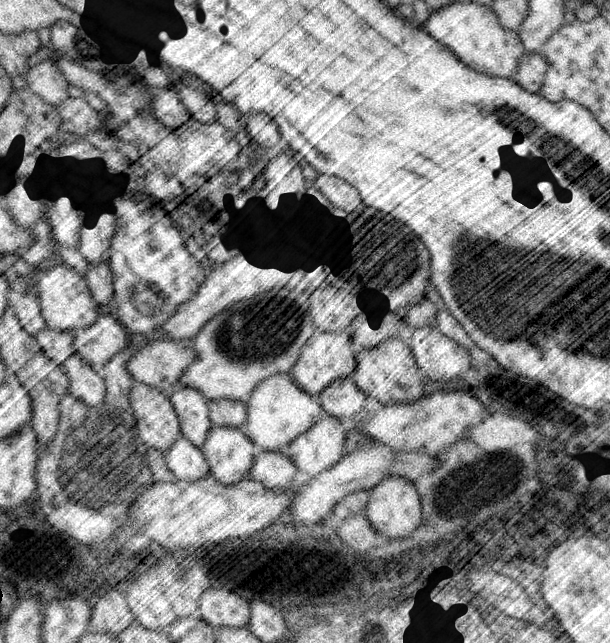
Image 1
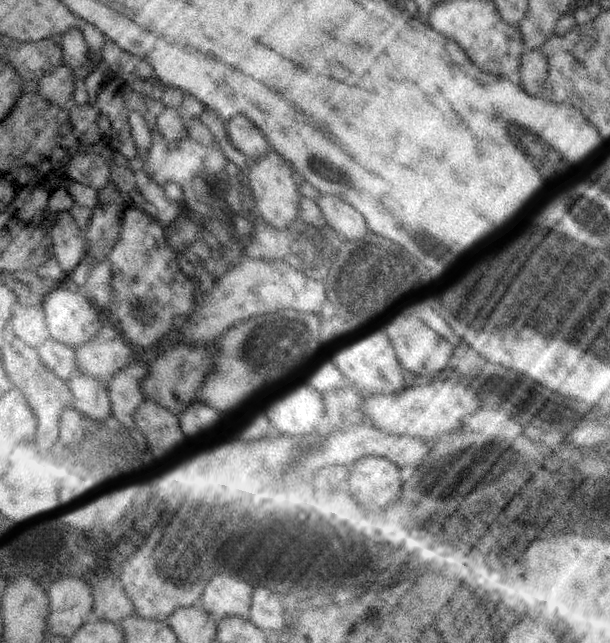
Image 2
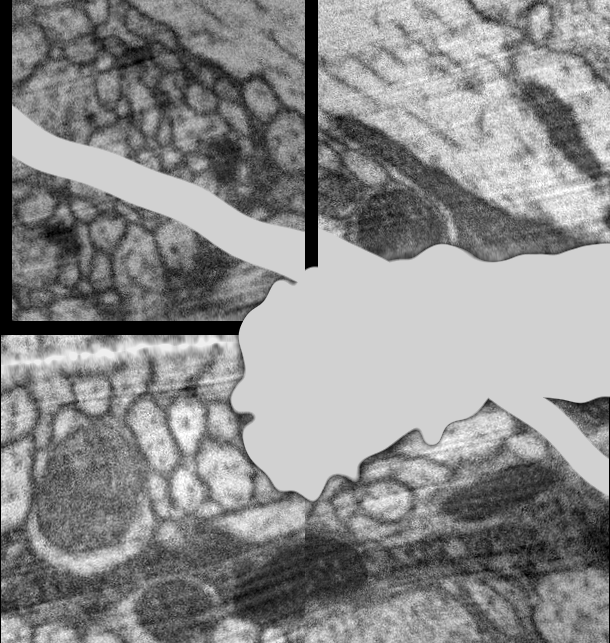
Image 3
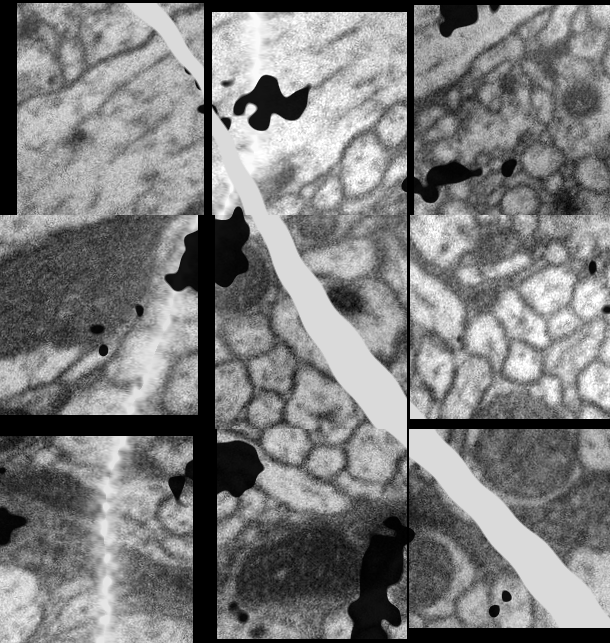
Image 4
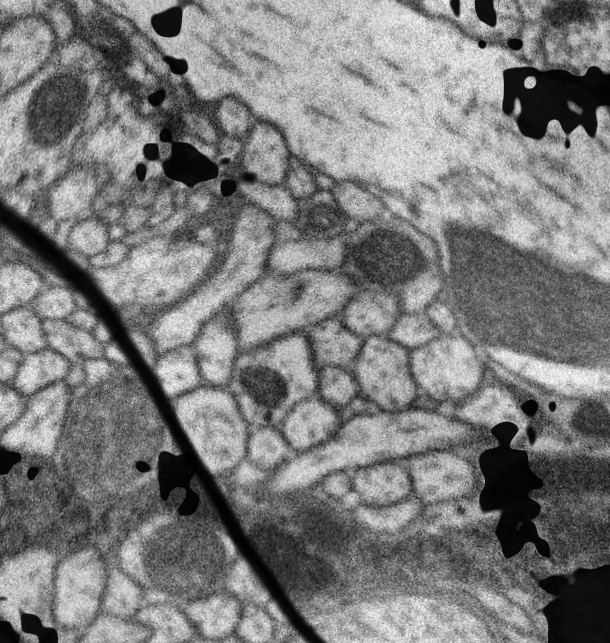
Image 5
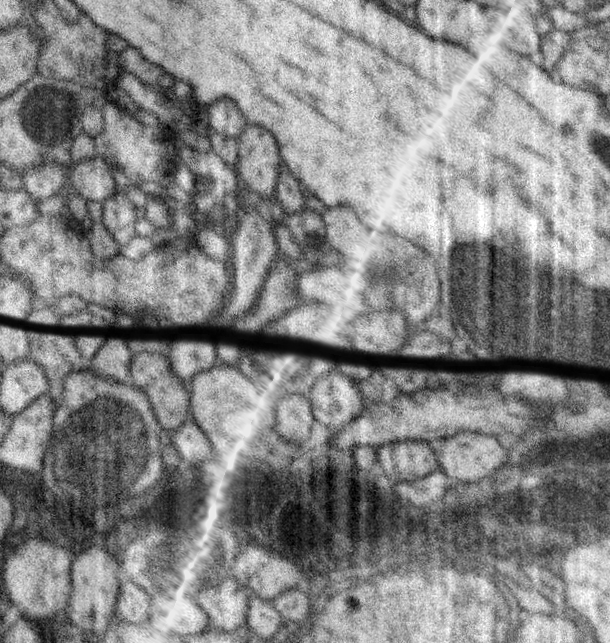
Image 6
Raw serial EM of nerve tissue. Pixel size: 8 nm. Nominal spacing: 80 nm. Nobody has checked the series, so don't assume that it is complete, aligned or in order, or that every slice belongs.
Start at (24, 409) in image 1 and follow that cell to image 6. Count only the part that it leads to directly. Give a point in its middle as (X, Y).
(22, 384)

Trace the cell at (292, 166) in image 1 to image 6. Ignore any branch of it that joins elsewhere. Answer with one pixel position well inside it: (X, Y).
(259, 163)

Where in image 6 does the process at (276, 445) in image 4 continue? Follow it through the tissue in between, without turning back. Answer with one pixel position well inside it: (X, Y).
(335, 401)

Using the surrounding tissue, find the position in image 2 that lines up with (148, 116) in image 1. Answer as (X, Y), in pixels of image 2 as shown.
(143, 128)

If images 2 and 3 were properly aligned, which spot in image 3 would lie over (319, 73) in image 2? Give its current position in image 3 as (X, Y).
(337, 39)

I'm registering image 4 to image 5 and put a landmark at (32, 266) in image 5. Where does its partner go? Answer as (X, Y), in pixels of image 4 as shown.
(609, 248)

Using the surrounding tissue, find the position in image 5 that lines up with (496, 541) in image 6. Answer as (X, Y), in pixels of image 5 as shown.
(484, 573)

